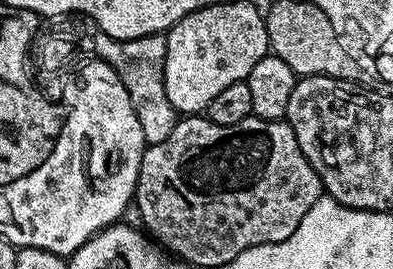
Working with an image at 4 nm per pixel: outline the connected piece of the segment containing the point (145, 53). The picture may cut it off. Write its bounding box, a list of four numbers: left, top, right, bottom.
[91,29,179,145]

